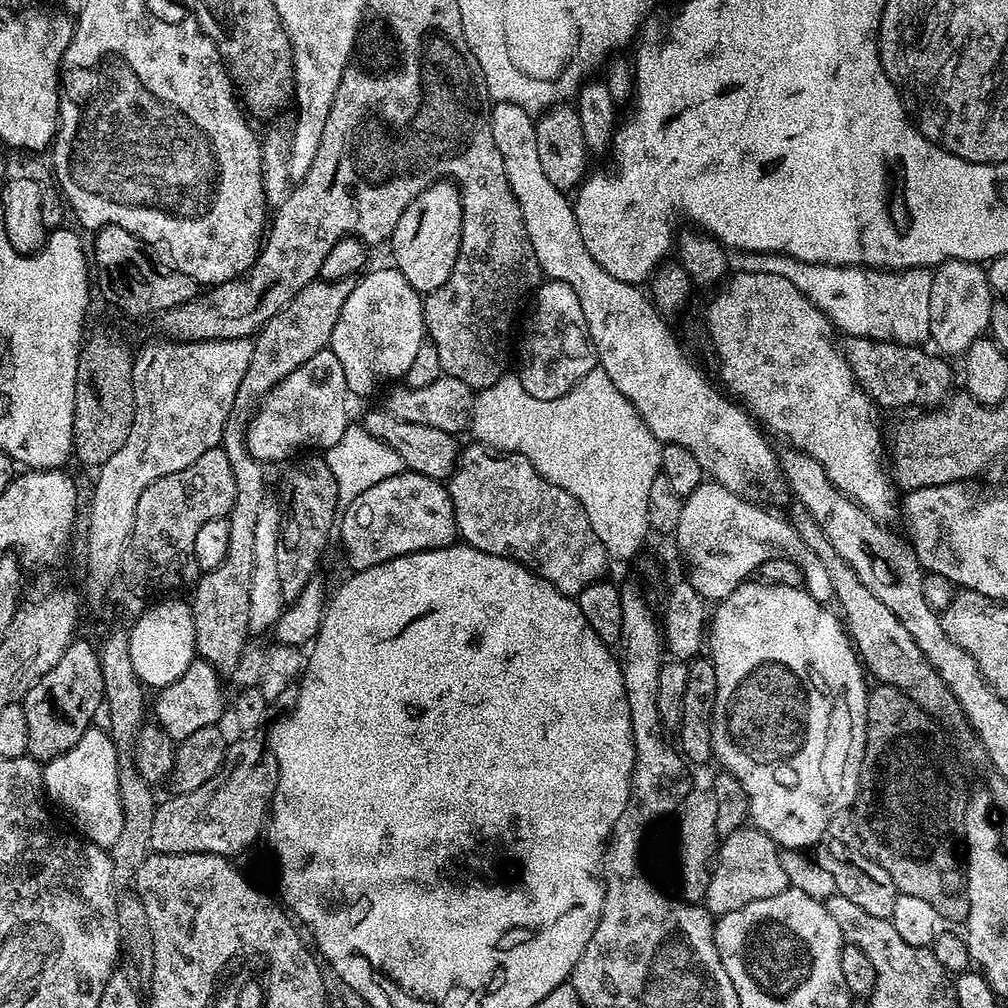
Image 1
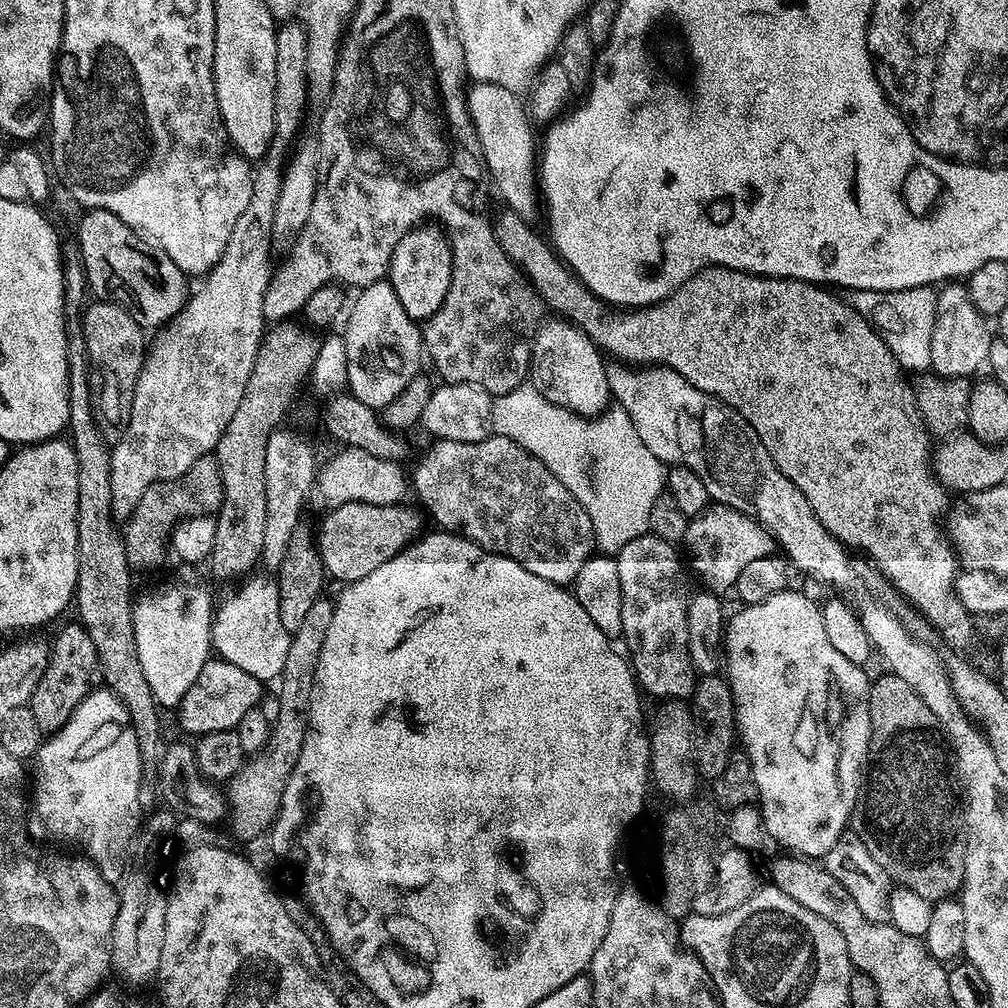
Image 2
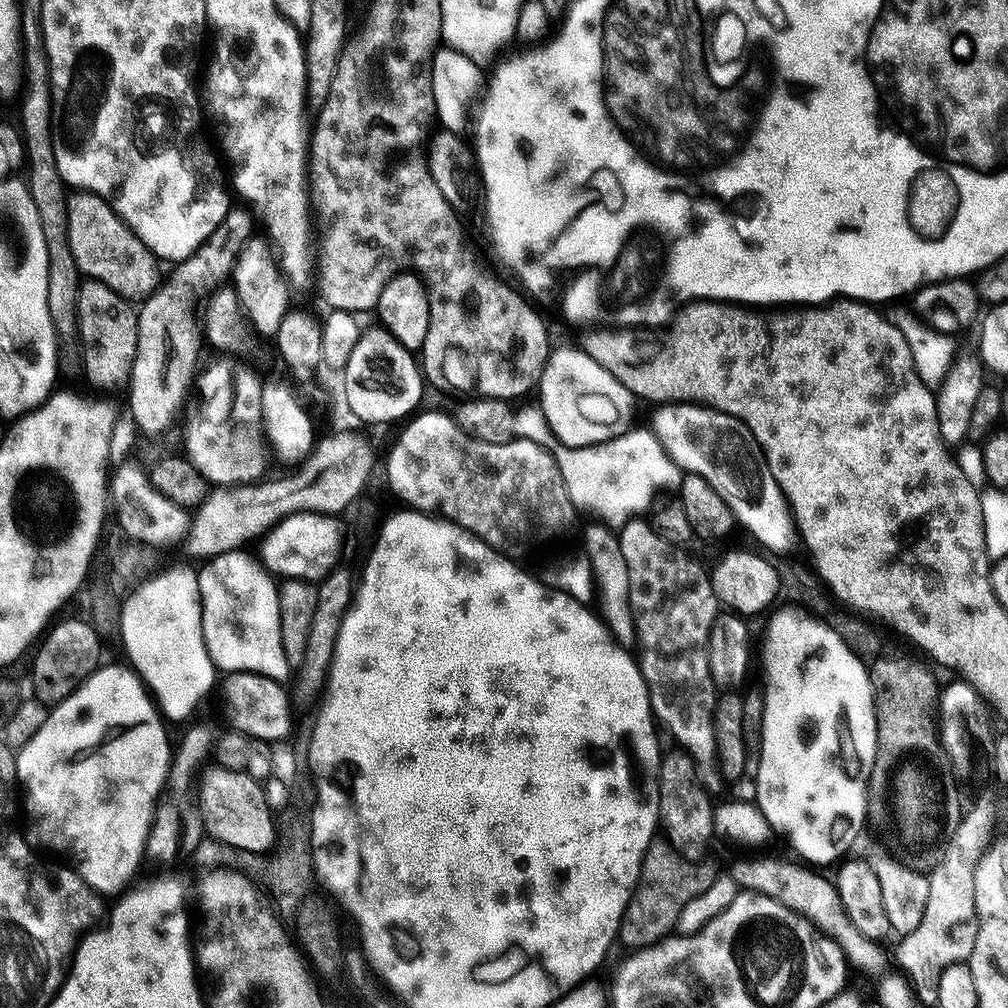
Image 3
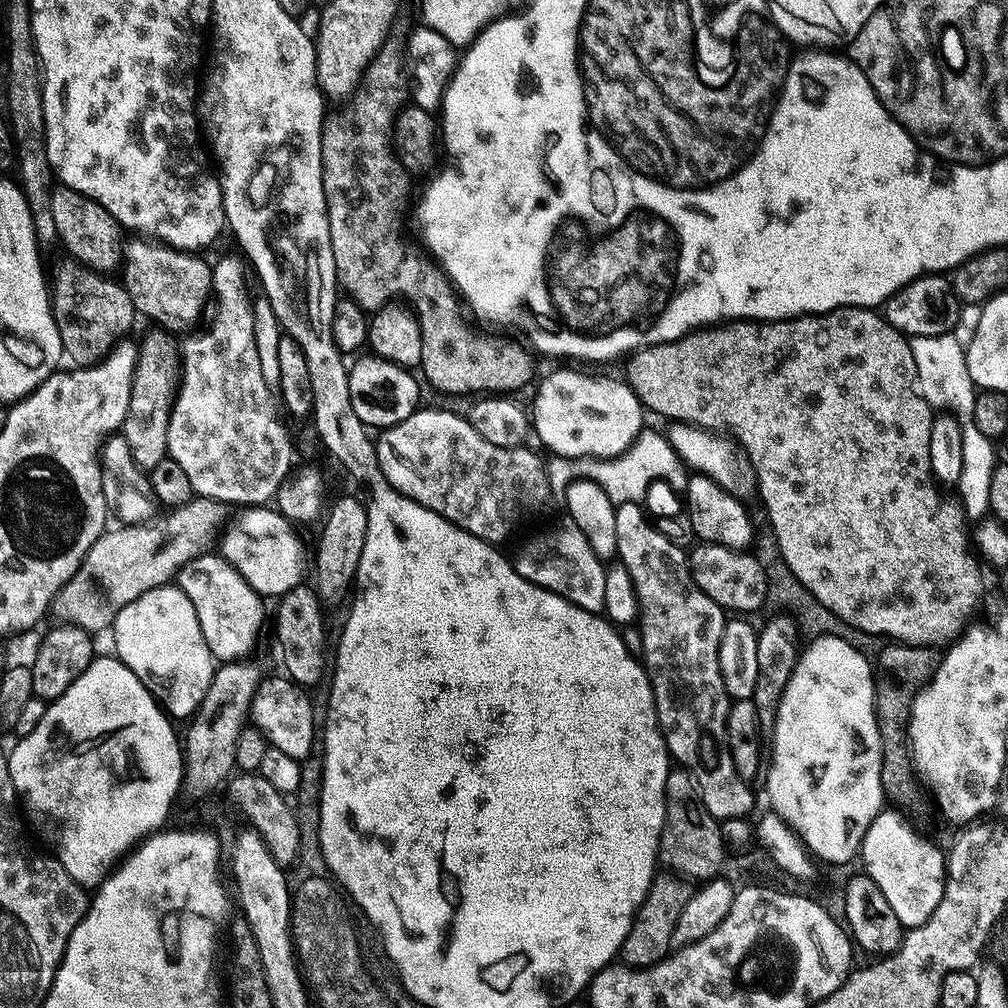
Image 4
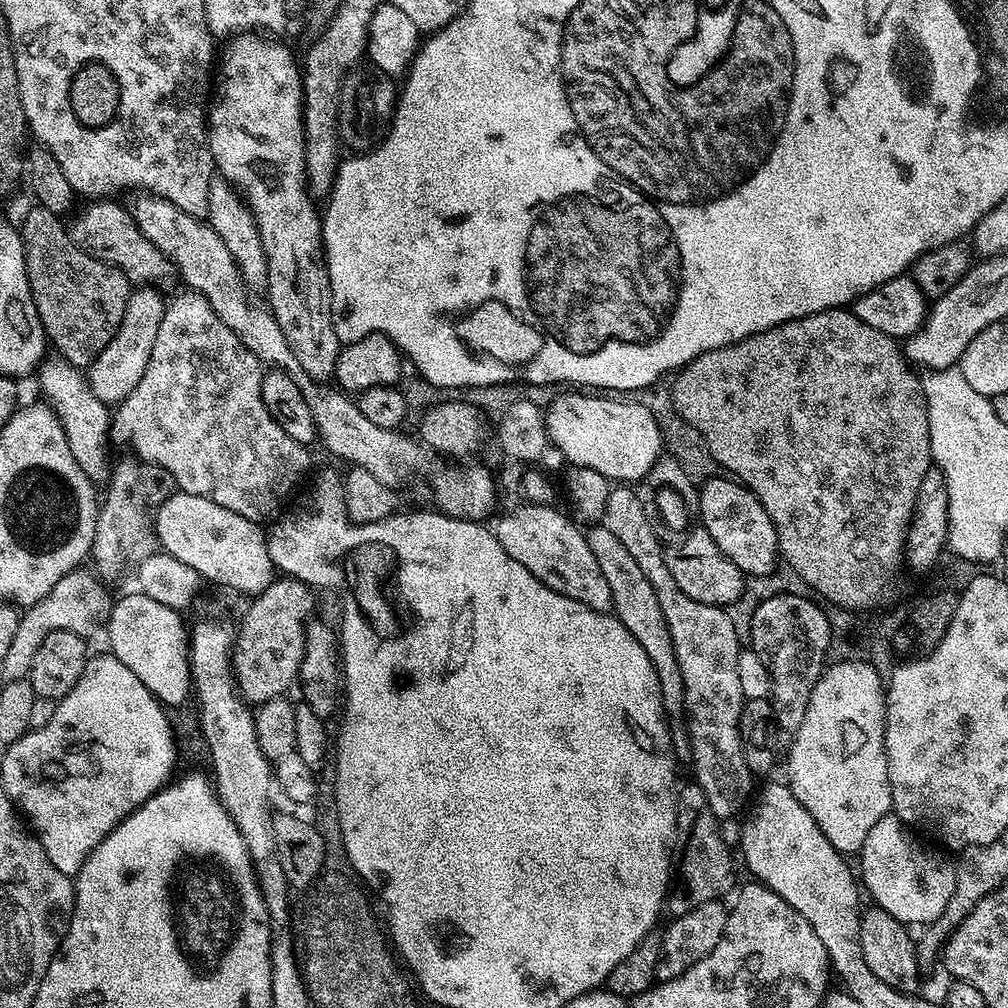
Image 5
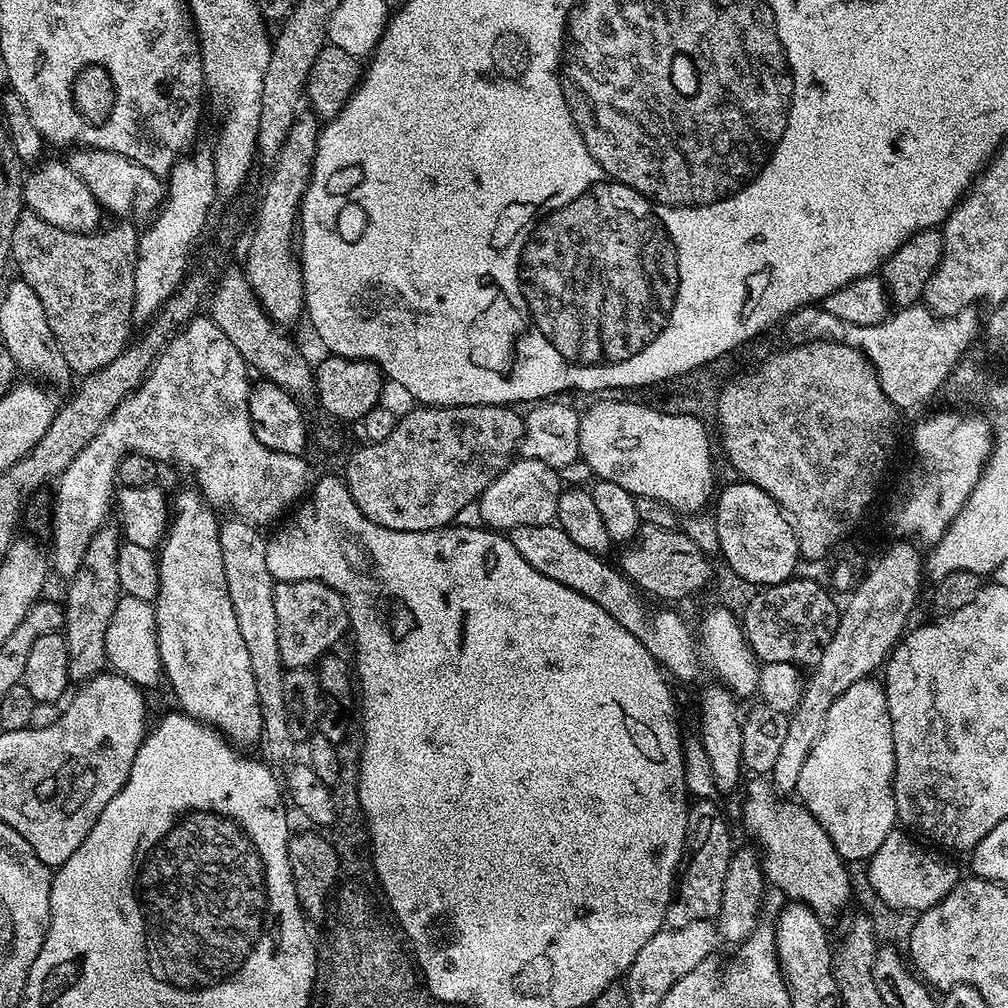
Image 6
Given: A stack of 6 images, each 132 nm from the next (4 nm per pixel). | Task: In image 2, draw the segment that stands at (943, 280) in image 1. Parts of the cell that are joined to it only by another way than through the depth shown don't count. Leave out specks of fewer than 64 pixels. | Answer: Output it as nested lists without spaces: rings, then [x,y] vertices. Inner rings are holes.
[[[945,283],[936,294],[934,338],[930,338],[931,371],[945,378],[975,377],[975,372],[988,363],[990,342],[994,335],[993,329],[988,329],[988,324],[986,317],[974,306],[972,296],[963,283]]]

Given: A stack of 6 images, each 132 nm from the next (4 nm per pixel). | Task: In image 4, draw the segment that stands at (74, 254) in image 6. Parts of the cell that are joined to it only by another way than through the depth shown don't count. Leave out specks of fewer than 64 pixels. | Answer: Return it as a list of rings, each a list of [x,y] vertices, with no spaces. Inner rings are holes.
[[[65,259],[66,260],[58,261],[57,264],[53,266],[53,268],[50,268],[50,299],[52,302],[52,317],[54,318],[54,322],[58,326],[58,334],[62,338],[62,346],[64,347],[67,359],[72,359],[73,361],[71,363],[76,366],[97,364],[99,360],[104,359],[104,357],[112,351],[112,347],[114,347],[114,345],[120,343],[121,340],[125,339],[125,337],[129,335],[128,331],[131,330],[132,323],[134,323],[135,320],[138,320],[138,313],[136,308],[130,302],[130,294],[126,294],[123,283],[116,281],[115,284],[114,281],[108,280],[112,278],[109,278],[107,275],[101,274],[97,271],[93,271],[91,270],[91,268],[84,267],[84,265],[76,259]]]

